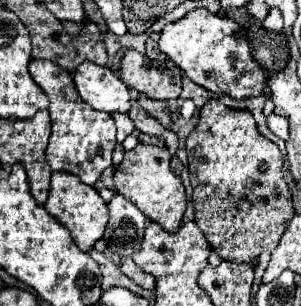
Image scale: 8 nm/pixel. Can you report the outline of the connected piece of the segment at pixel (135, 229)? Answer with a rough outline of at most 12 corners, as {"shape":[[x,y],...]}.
{"shape":[[115,194],[105,228],[107,246],[133,256],[147,216]]}

